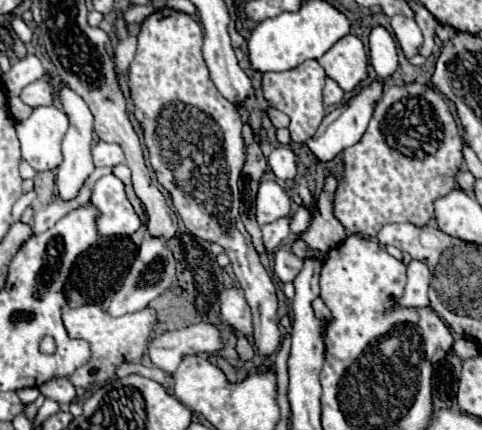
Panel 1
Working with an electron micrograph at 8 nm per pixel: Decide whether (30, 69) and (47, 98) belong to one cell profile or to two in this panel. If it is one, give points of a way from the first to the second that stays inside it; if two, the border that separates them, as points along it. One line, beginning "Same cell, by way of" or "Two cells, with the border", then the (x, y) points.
Two cells, with the border (20, 96), (20, 93), (24, 90), (24, 87), (27, 87), (28, 85), (30, 85), (30, 83), (33, 83), (38, 79), (41, 79), (47, 72)

